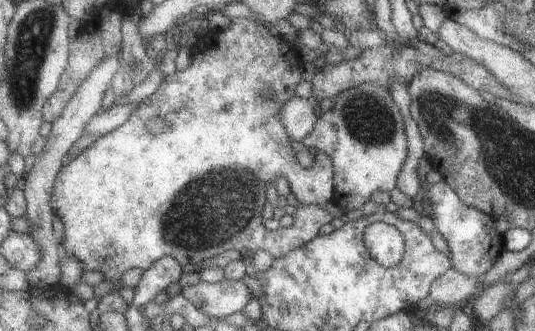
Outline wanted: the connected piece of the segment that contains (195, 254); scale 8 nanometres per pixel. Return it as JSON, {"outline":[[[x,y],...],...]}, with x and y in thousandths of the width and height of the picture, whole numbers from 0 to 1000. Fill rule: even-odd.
{"outline":[[[441,54],[421,88],[389,91],[376,97],[363,127],[357,151],[359,178],[351,202],[342,215],[327,215],[318,227],[305,230],[305,245],[293,272],[271,305],[249,317],[245,347],[237,353],[234,372],[226,372],[222,384],[196,402],[191,414],[181,417],[174,432],[151,456],[144,474],[138,474],[129,492],[116,498],[99,547],[99,571],[92,589],[92,622],[103,653],[114,665],[118,677],[118,734],[112,737],[116,770],[136,776],[151,795],[151,813],[159,819],[189,819],[198,849],[222,849],[224,828],[245,810],[260,810],[275,816],[286,795],[301,776],[320,776],[327,782],[338,807],[355,798],[370,798],[391,776],[400,776],[424,755],[439,755],[443,761],[465,758],[477,764],[480,758],[495,758],[508,779],[525,779],[540,770],[544,755],[555,752],[587,722],[593,704],[551,704],[540,692],[518,692],[518,698],[503,698],[492,683],[492,659],[488,637],[495,610],[495,562],[510,553],[516,535],[531,538],[544,589],[555,595],[555,610],[566,619],[596,619],[609,607],[624,607],[624,583],[619,583],[619,505],[611,505],[607,517],[600,505],[585,505],[585,517],[568,511],[555,489],[551,468],[544,450],[544,420],[533,396],[533,384],[521,366],[521,323],[551,290],[551,260],[563,242],[566,215],[564,187],[551,166],[551,154],[540,142],[542,133],[529,130],[523,118],[503,106],[503,94],[492,76],[473,63],[473,57]],[[279,360],[308,360],[316,372],[316,390],[305,402],[279,402],[271,372]]]}

